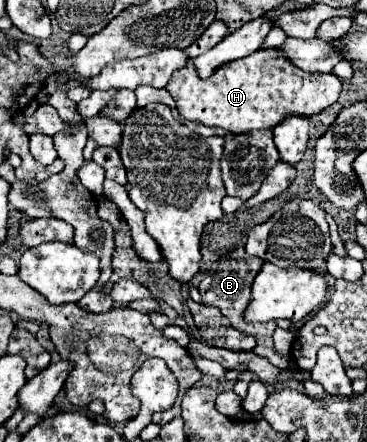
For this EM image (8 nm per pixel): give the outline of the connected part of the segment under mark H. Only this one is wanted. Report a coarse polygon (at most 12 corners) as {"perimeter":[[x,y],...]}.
{"perimeter":[[276,49],[166,89],[184,119],[242,135],[318,115],[342,83]]}

